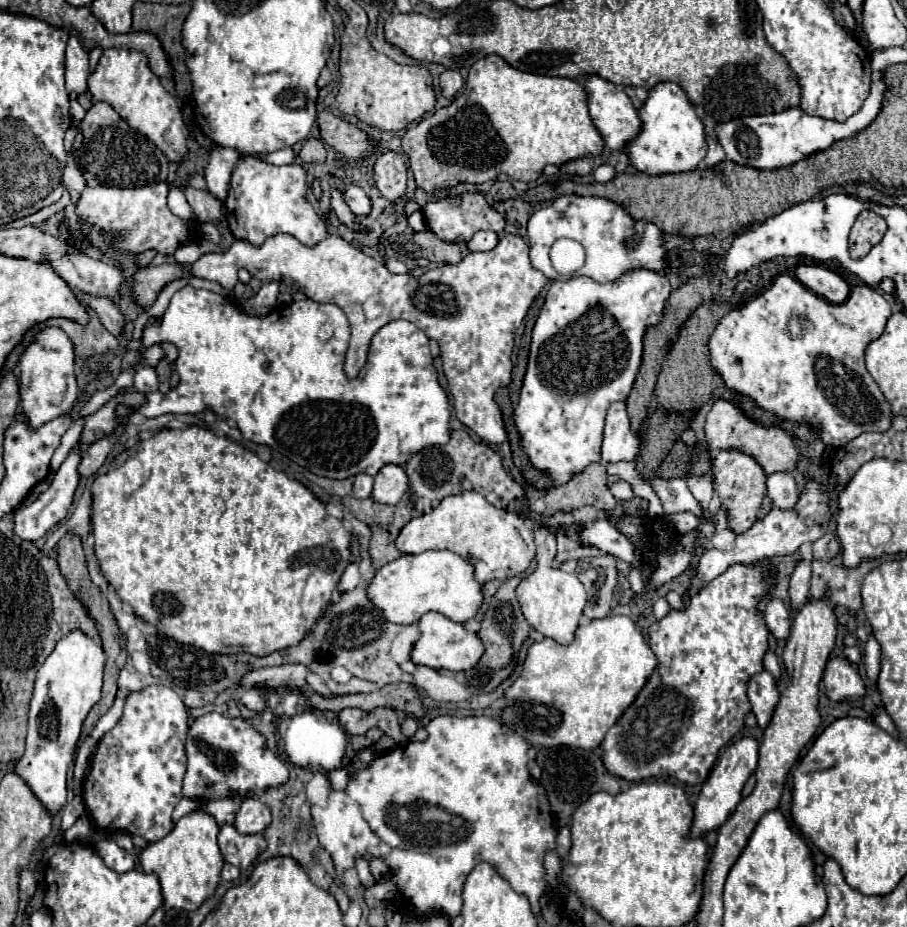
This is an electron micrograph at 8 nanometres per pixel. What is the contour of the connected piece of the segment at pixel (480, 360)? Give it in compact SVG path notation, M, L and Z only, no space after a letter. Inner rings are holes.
M277 235L265 241L261 247L253 247L247 241L235 241L227 253L205 253L191 265L191 277L201 277L207 281L215 281L225 289L233 289L237 283L237 269L245 267L253 277L261 281L283 281L287 287L303 291L309 299L317 303L333 303L341 307L351 323L351 341L347 349L345 373L347 377L355 377L359 369L367 363L367 353L373 335L393 319L407 319L425 331L429 339L435 339L441 349L443 371L449 383L449 393L453 397L453 407L457 419L469 427L481 441L487 445L503 445L507 441L507 433L503 427L501 411L495 403L495 391L511 381L511 351L515 343L515 331L527 315L533 299L545 287L547 277L537 271L529 261L529 245L519 235L505 235L499 239L497 247L485 253L469 253L457 265L441 265L429 269L421 277L411 275L393 275L389 269L371 259L367 253L353 249L337 235L329 235L321 245L305 247L295 237Z

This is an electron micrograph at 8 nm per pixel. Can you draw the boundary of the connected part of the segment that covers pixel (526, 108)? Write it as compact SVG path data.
M497 55L479 59L469 69L465 91L449 107L435 111L405 133L403 149L409 155L415 183L427 193L449 189L457 183L481 185L499 175L529 183L541 175L545 165L563 165L581 157L599 157L603 153L603 139L589 117L587 103L587 89L575 79L521 73Z

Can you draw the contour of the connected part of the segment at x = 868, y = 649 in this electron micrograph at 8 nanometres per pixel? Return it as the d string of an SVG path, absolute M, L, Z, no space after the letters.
M869 635L869 641L865 645L865 653L863 653L863 663L865 663L865 671L867 671L867 677L871 683L877 681L877 675L879 675L879 643L875 641L873 635Z

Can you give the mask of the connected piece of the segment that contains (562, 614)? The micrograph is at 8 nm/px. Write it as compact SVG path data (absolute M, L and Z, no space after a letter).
M539 565L519 583L517 599L527 623L543 637L549 637L559 645L569 645L573 641L581 611L585 607L585 589L577 577L561 569L553 569L551 565Z

